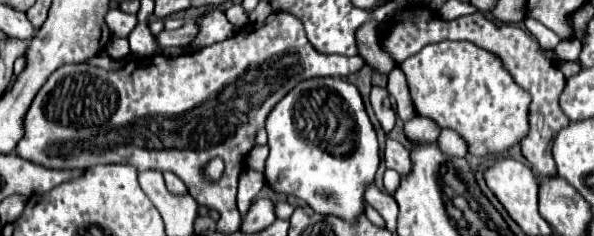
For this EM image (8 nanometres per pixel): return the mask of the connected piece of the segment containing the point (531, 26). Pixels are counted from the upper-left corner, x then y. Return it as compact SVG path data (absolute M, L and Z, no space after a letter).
M525 16L525 20L523 20L523 24L525 24L525 28L539 40L539 44L545 48L545 50L553 50L559 42L561 42L561 38L553 32L553 30L549 30L547 26L543 26L541 22L537 22L535 18L529 18L529 16Z

